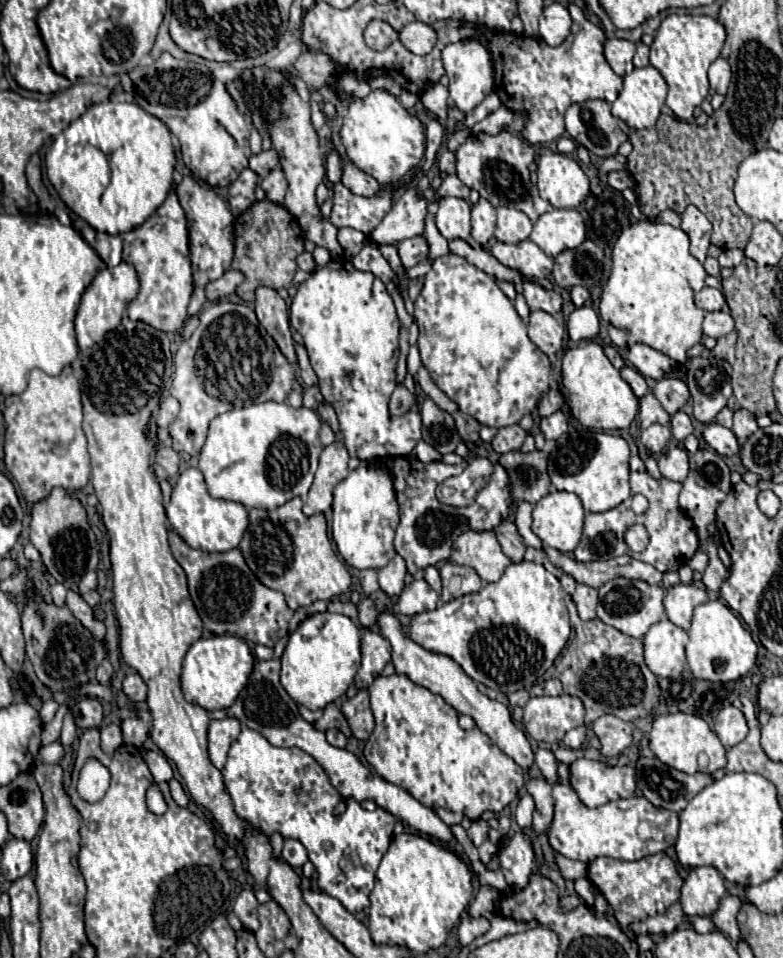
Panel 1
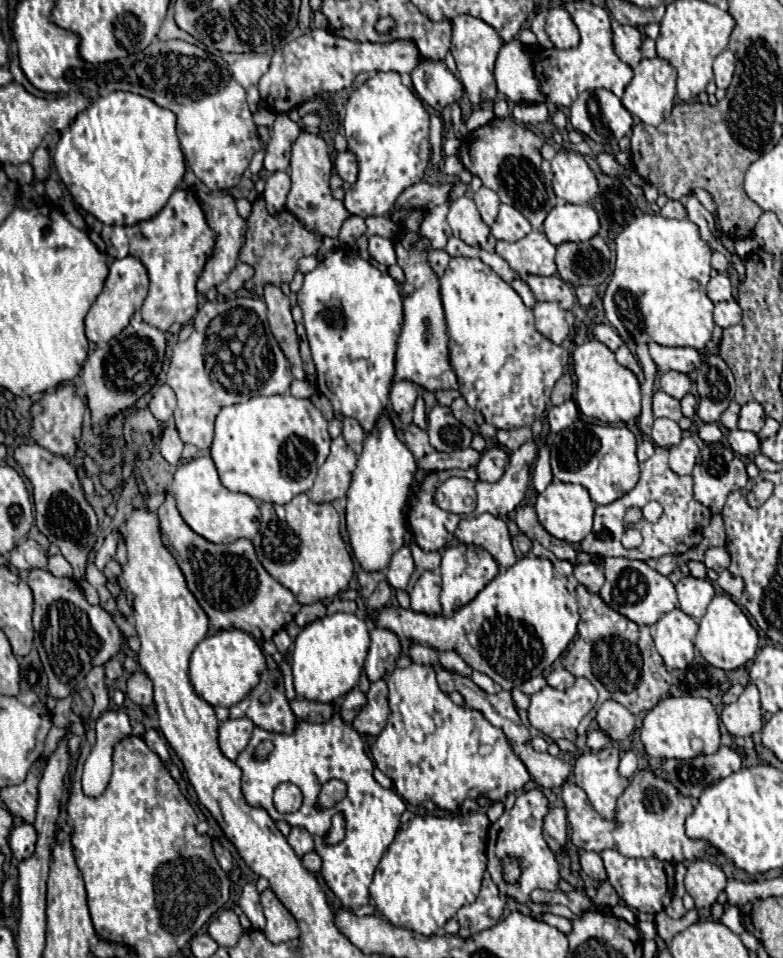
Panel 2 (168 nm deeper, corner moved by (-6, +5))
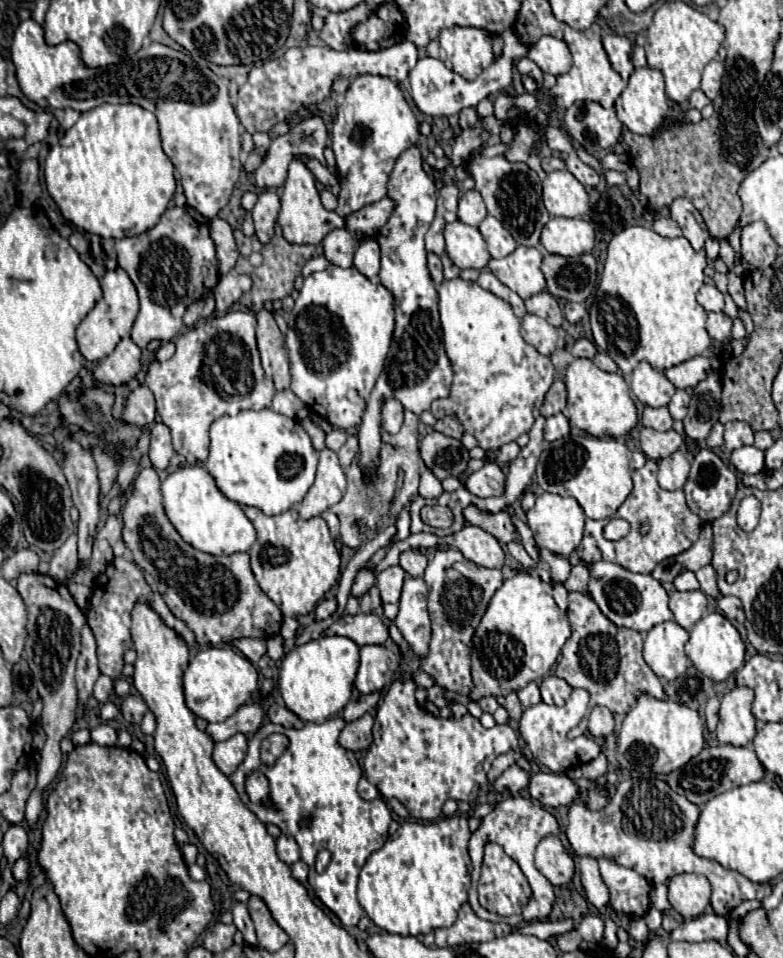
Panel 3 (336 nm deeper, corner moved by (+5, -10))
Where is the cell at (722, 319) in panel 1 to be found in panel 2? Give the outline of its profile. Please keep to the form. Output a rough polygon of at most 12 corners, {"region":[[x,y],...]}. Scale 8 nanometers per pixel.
{"region":[[736,300],[718,302],[714,322],[720,328],[734,326],[742,320]]}

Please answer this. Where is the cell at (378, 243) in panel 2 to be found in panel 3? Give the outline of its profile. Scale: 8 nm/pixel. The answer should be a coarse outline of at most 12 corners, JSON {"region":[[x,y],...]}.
{"region":[[363,241],[355,251],[355,269],[365,277],[379,275],[379,245]]}

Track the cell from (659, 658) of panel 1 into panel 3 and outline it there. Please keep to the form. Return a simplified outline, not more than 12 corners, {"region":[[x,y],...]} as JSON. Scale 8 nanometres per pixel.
{"region":[[675,621],[645,635],[643,657],[657,677],[687,671],[689,633]]}

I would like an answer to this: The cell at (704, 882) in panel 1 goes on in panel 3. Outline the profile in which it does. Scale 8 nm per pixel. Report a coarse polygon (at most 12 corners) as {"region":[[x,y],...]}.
{"region":[[703,875],[669,879],[669,901],[685,919],[703,915],[711,885]]}

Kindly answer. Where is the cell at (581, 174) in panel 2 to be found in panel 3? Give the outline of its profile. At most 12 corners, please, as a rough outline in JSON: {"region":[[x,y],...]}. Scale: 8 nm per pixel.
{"region":[[567,171],[543,179],[543,203],[553,217],[589,211],[585,187]]}

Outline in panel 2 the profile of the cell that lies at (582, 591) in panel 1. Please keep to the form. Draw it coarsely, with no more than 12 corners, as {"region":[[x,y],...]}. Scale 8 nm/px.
{"region":[[576,564],[574,576],[590,592],[600,592],[604,574],[596,564]]}

